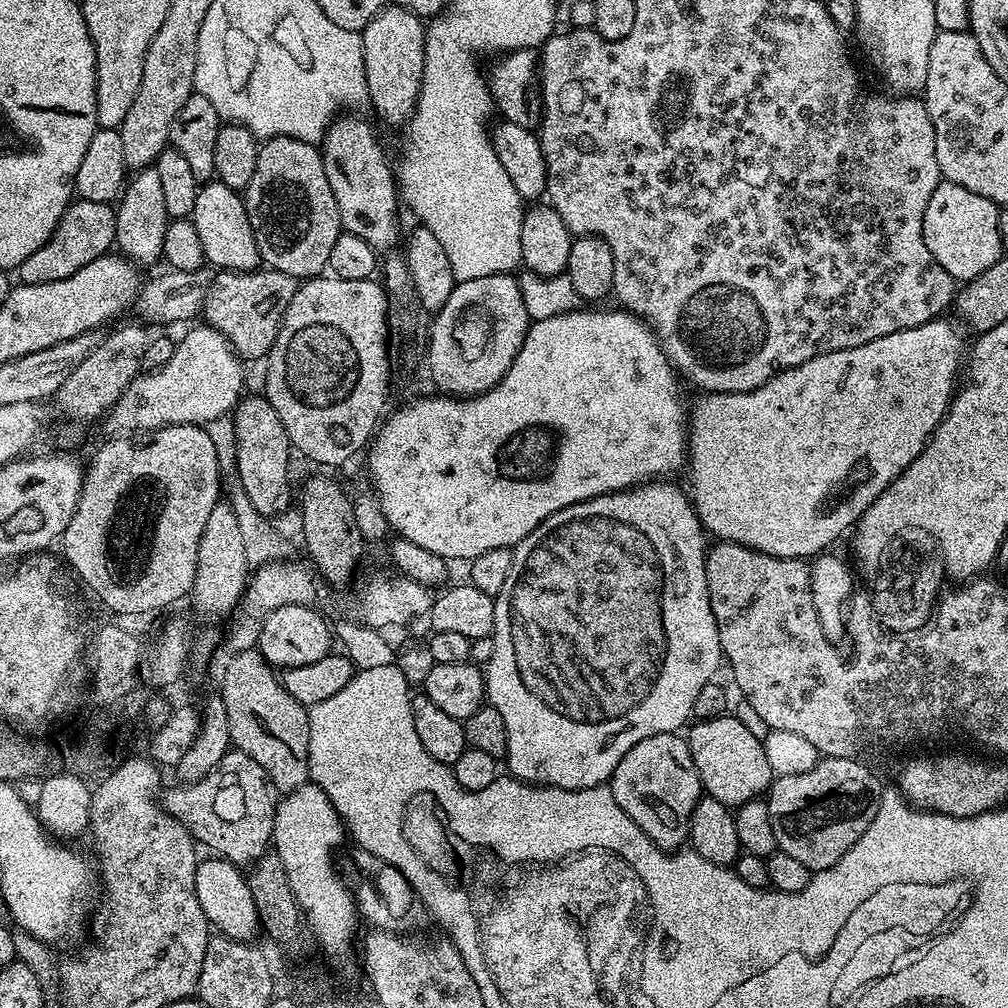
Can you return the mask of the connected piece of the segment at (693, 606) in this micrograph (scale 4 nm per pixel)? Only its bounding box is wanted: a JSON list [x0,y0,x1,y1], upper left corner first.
[486,478,722,790]

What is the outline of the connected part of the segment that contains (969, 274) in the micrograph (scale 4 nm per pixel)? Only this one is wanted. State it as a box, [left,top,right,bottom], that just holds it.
[922,179,1002,282]

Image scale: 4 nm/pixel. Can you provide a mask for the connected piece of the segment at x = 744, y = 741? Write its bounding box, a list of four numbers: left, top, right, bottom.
[686,714,774,809]

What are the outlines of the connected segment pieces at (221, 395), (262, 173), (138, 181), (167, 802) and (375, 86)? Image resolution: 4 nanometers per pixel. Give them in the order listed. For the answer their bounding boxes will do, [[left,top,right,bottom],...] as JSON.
[[103,327,245,434],[242,136,341,278],[115,166,170,266],[163,750,280,866],[360,8,426,125]]

